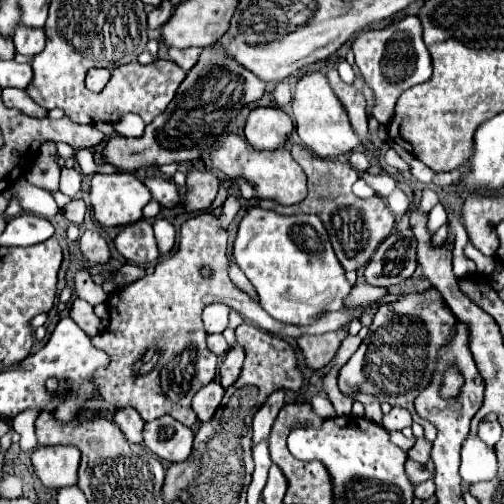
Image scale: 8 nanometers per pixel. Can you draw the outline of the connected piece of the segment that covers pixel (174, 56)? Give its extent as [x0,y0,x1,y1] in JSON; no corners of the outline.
[169,47,201,71]

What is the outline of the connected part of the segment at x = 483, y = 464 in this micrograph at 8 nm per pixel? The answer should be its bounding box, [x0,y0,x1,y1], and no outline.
[461,437,497,483]

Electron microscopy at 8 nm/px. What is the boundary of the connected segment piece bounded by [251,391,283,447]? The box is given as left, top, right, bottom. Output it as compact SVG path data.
M283 391L271 395L263 407L259 409L259 413L255 413L253 417L253 437L251 437L251 447L255 447L257 443L265 441L271 433L271 427L273 427L273 421L277 417L277 413L281 411L283 407Z

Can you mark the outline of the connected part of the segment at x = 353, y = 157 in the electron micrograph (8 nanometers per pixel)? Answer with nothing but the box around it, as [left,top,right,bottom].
[347,149,369,173]

